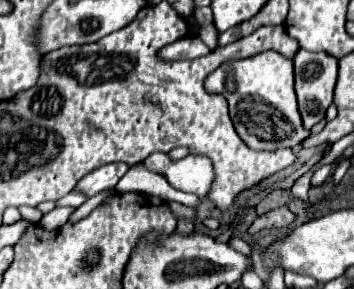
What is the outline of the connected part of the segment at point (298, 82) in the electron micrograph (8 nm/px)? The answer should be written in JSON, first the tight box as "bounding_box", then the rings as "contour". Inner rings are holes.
{"bounding_box":[293,50,337,128],"contour":[[[299,50],[293,58],[295,64],[295,92],[299,112],[305,128],[313,128],[325,118],[333,102],[333,88],[337,80],[337,58],[327,52]]]}

